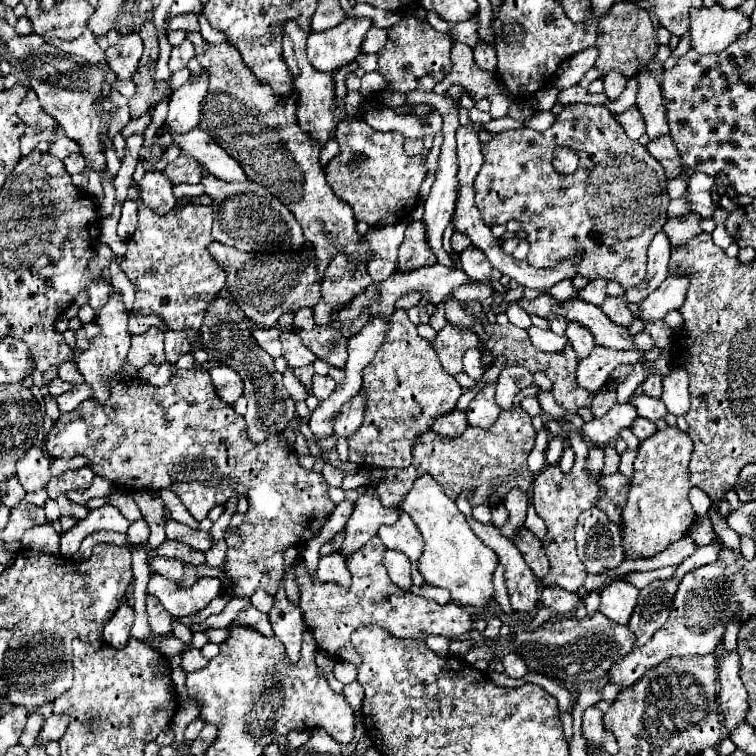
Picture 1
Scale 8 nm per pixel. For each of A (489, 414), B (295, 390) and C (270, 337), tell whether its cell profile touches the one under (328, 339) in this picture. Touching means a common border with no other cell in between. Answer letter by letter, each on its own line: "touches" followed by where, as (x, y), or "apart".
A: apart
B: apart
C: apart

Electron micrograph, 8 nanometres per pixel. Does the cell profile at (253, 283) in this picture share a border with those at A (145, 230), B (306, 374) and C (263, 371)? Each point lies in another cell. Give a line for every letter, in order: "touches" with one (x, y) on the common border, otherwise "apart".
A: touches (217, 264)
B: apart
C: touches (237, 305)

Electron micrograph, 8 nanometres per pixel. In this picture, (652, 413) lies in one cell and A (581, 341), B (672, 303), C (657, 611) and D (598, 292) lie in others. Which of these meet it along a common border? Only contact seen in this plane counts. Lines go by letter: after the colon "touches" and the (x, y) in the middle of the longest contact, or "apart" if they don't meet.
A: apart
B: apart
C: apart
D: apart

